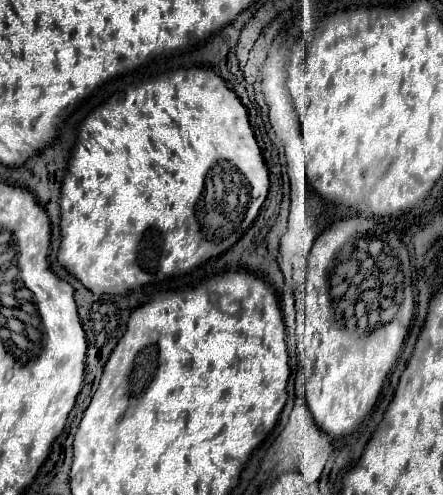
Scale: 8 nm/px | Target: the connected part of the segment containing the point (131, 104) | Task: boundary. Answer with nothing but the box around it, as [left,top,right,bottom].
[57,68,269,294]

